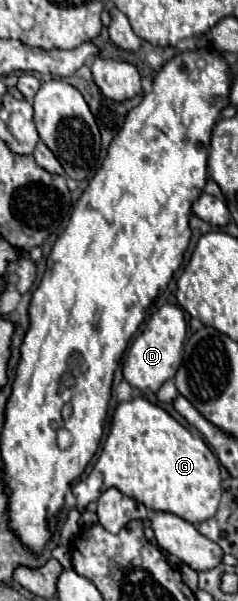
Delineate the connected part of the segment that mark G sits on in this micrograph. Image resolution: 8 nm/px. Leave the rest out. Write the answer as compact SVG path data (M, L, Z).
M139 396L129 402L121 402L115 408L105 448L101 448L91 474L73 484L71 492L77 498L77 510L85 512L107 486L119 488L123 494L143 502L151 510L171 512L191 524L199 524L215 516L219 506L219 460L199 436L193 436L161 406Z

